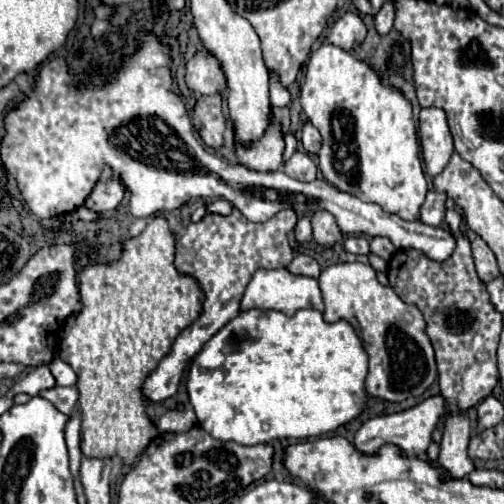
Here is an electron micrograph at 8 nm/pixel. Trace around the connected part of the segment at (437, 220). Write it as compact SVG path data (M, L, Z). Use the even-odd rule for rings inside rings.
M430 191L426 195L426 201L420 207L420 221L426 225L440 225L444 221L444 213L446 213L444 201L446 201L444 193Z

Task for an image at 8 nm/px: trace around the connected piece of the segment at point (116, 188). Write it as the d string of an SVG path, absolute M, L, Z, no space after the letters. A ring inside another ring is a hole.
M116 179L110 181L98 181L96 187L92 189L92 193L88 195L84 207L96 211L96 213L104 213L104 211L112 211L118 207L118 203L124 197L124 189Z

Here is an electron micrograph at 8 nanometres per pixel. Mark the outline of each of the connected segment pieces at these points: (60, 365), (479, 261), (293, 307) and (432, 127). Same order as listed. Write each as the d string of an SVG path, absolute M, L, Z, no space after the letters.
M60 357L50 361L50 371L52 371L54 379L56 379L56 385L74 385L76 383L74 369L66 361L62 361Z
M476 237L472 241L472 255L474 255L478 277L484 283L488 283L488 279L494 279L500 273L498 263L496 263L496 255L492 253L492 249L486 245L486 241L482 237Z
M258 269L252 277L252 281L248 283L244 297L240 301L240 309L248 311L248 309L262 309L262 311L282 311L284 315L294 315L298 309L316 309L322 311L324 309L324 301L318 289L318 281L312 277L304 277L304 275L292 275L288 269Z
M436 107L420 111L420 143L422 143L426 173L430 177L436 177L448 165L448 159L454 153L452 135L444 111Z

